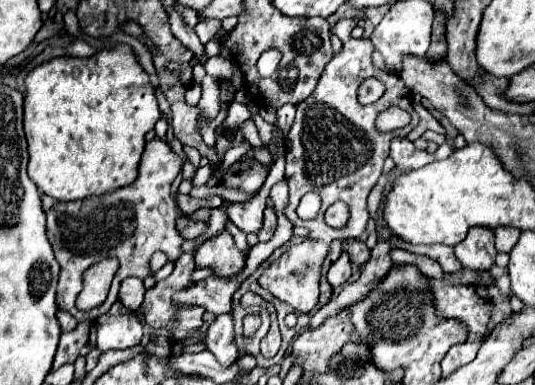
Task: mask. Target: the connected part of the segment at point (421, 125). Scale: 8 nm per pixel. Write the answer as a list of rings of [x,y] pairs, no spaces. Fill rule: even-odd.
[[[414,104],[414,110],[418,112],[418,116],[420,116],[420,122],[418,122],[418,126],[406,136],[410,142],[412,140],[416,140],[416,138],[420,138],[426,130],[434,130],[434,132],[440,132],[440,134],[444,134],[444,128],[440,126],[440,122],[422,106],[422,104]]]

